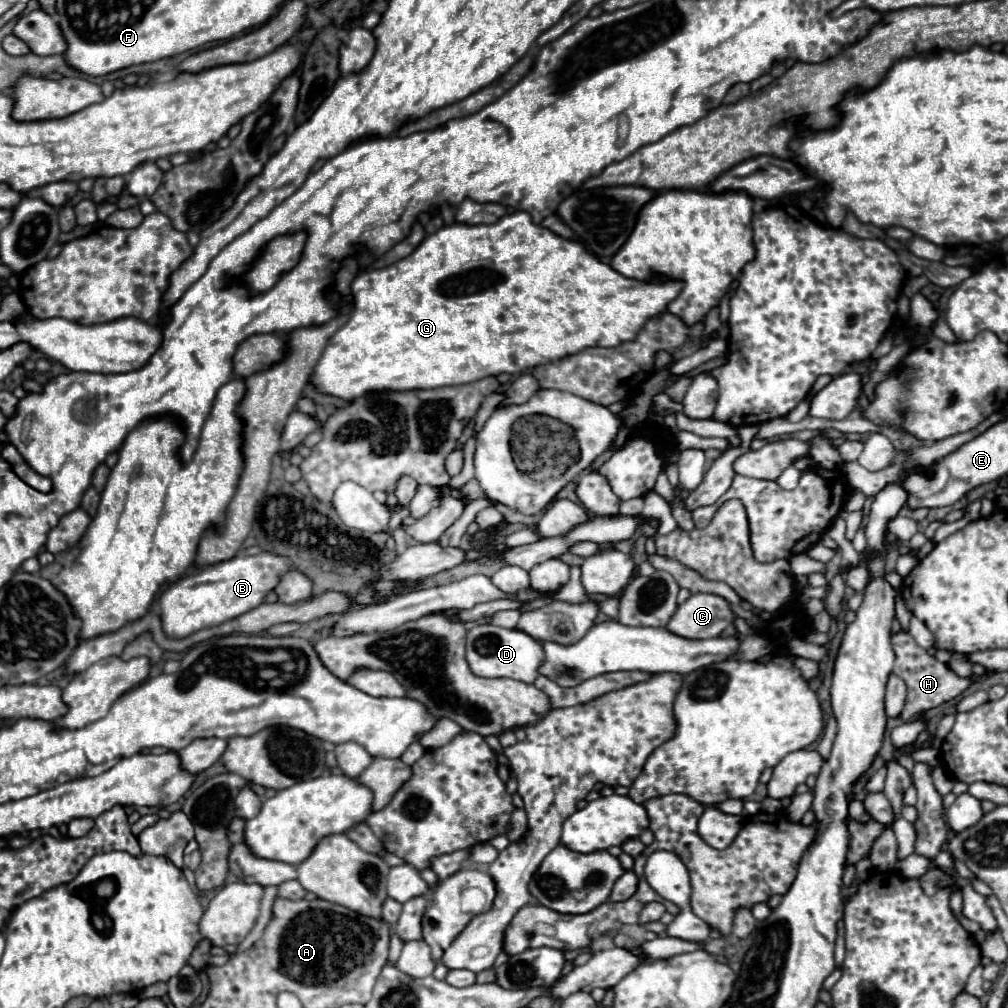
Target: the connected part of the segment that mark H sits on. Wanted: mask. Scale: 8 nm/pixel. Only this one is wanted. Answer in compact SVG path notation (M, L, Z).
M899 630L897 634L891 636L893 642L893 652L895 652L895 666L893 666L893 674L899 676L905 686L907 686L907 700L905 700L905 708L901 712L901 720L909 722L919 714L925 714L931 708L941 706L943 702L949 702L953 698L957 698L959 694L963 694L973 682L981 682L985 678L989 678L993 672L987 670L983 676L969 676L969 678L961 678L957 676L947 664L939 662L935 656L931 656L925 648L921 648L909 632Z

